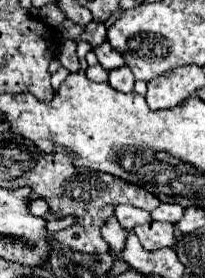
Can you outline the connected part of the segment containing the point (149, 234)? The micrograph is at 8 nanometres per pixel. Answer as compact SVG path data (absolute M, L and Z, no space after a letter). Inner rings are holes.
M151 222L151 224L143 224L143 226L135 226L133 232L137 234L137 238L141 240L145 250L161 250L165 246L175 244L173 224Z

